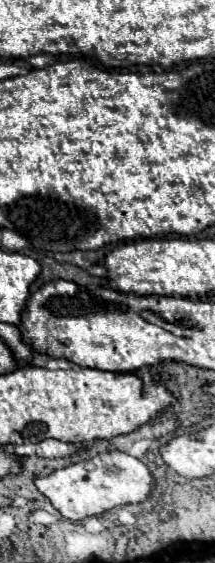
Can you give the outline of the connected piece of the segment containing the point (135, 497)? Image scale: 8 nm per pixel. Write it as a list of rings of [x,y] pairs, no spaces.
[[[105,451],[91,459],[83,459],[69,467],[57,469],[45,477],[35,477],[35,485],[41,495],[45,495],[51,505],[71,521],[85,519],[89,515],[105,513],[113,507],[125,503],[141,503],[153,487],[153,475],[149,469],[135,457],[123,451]]]

